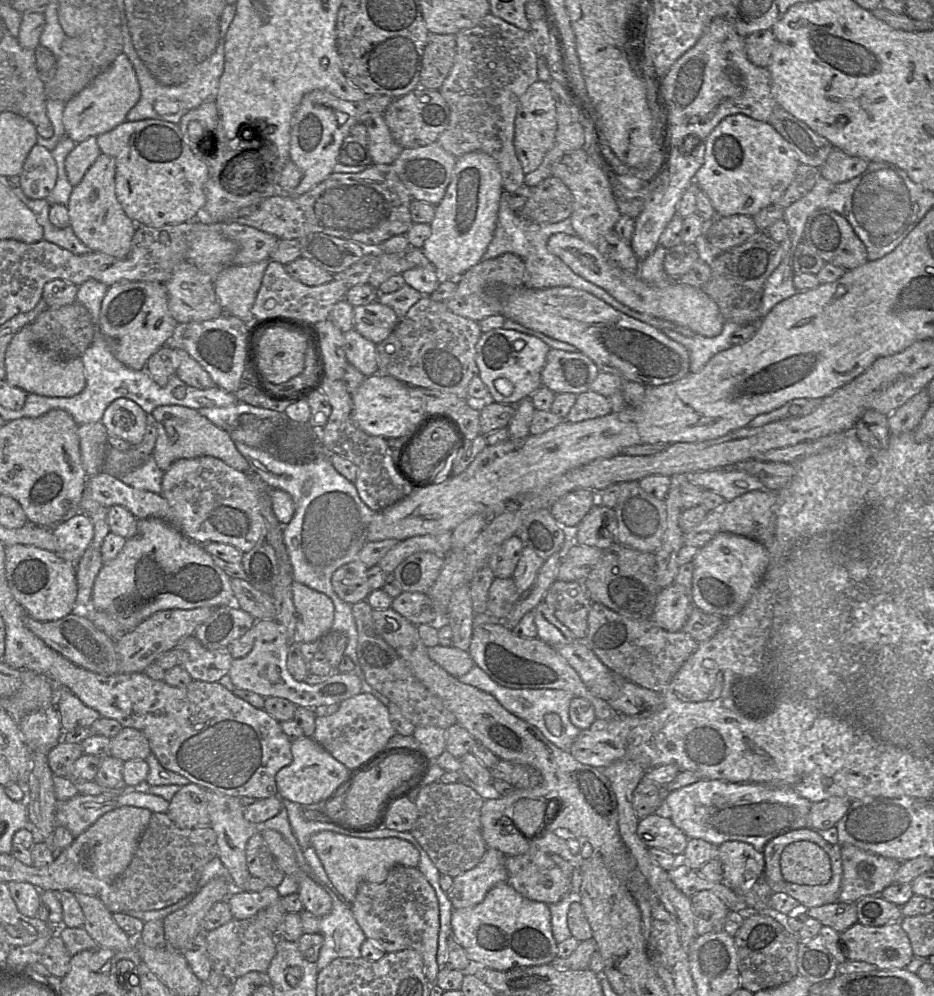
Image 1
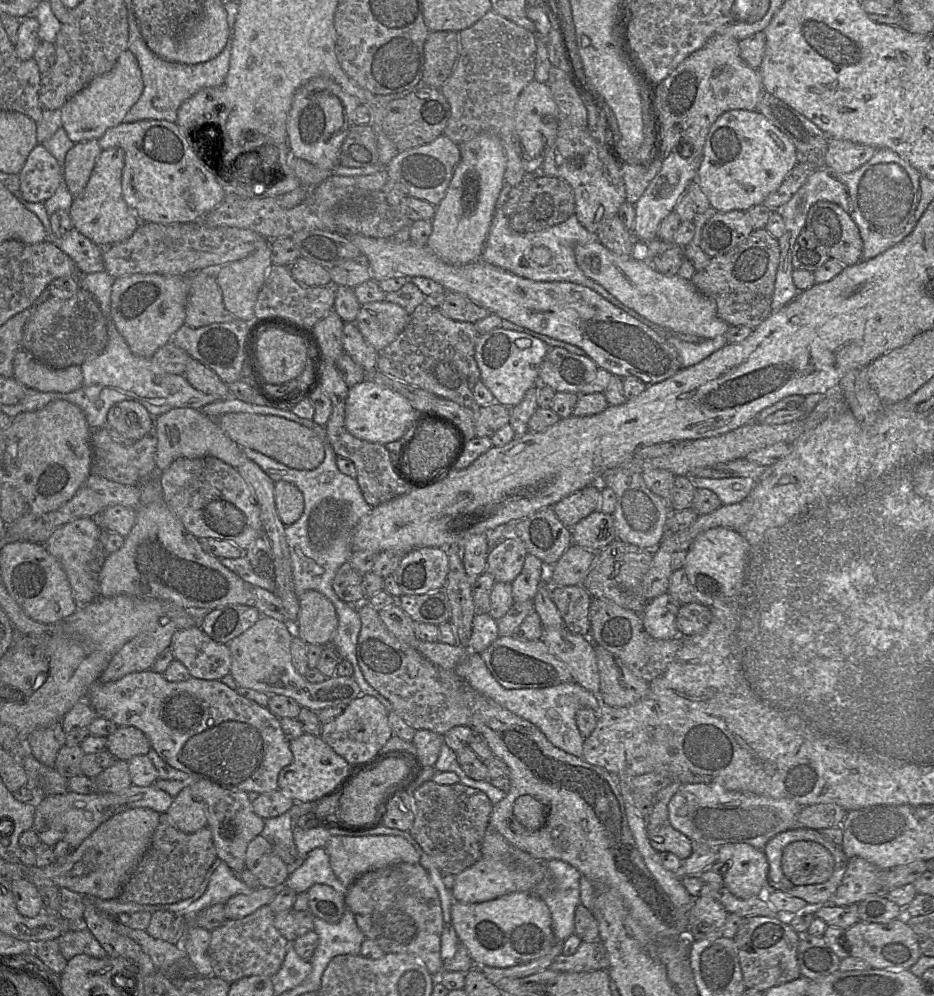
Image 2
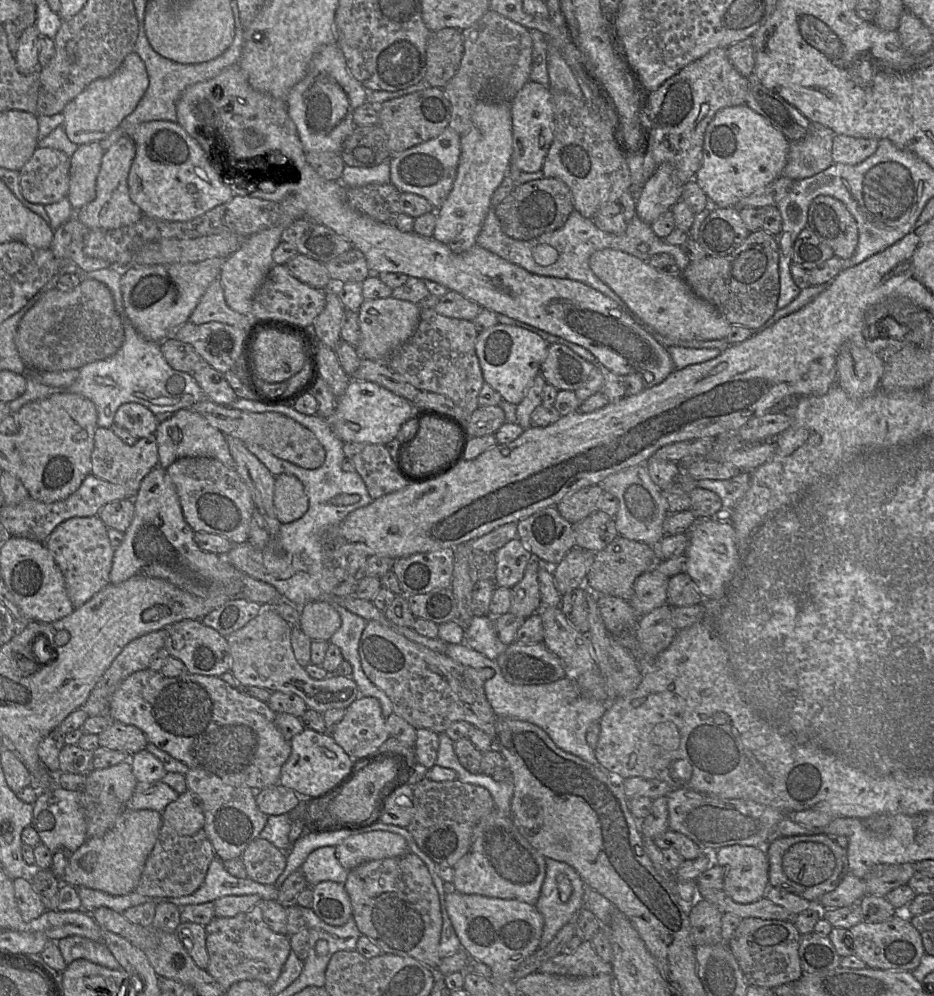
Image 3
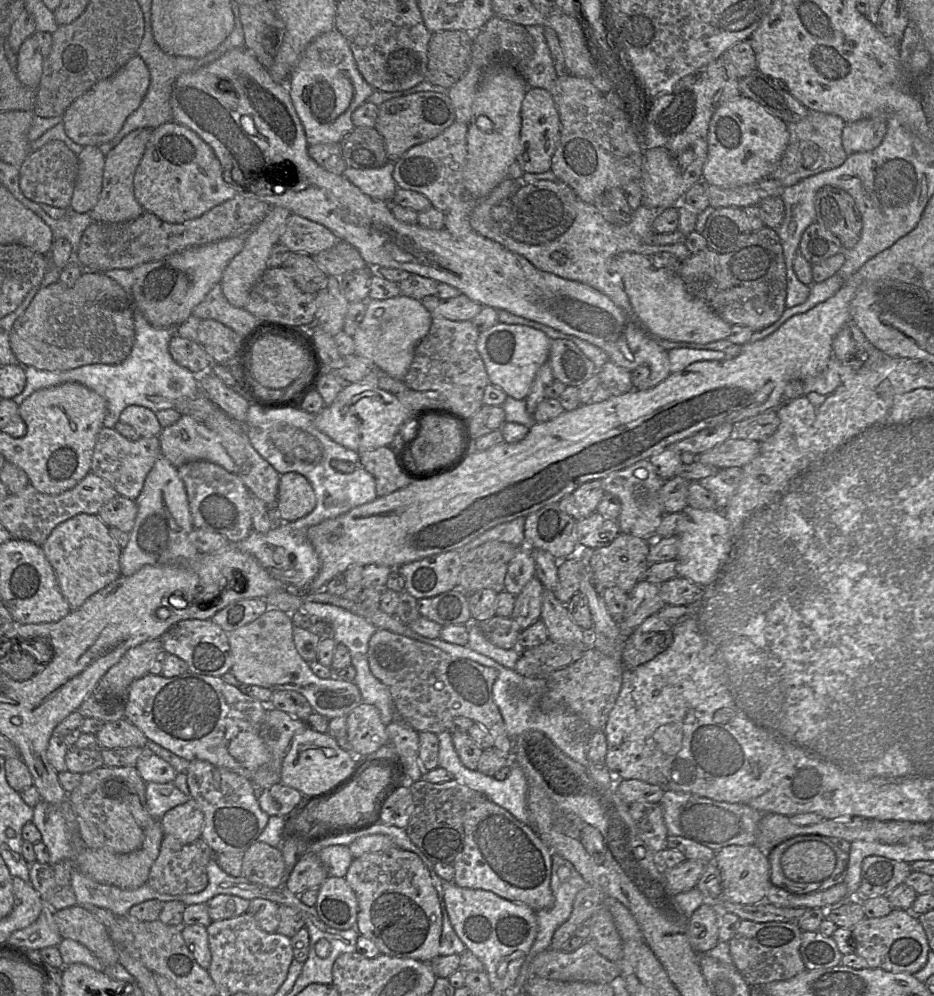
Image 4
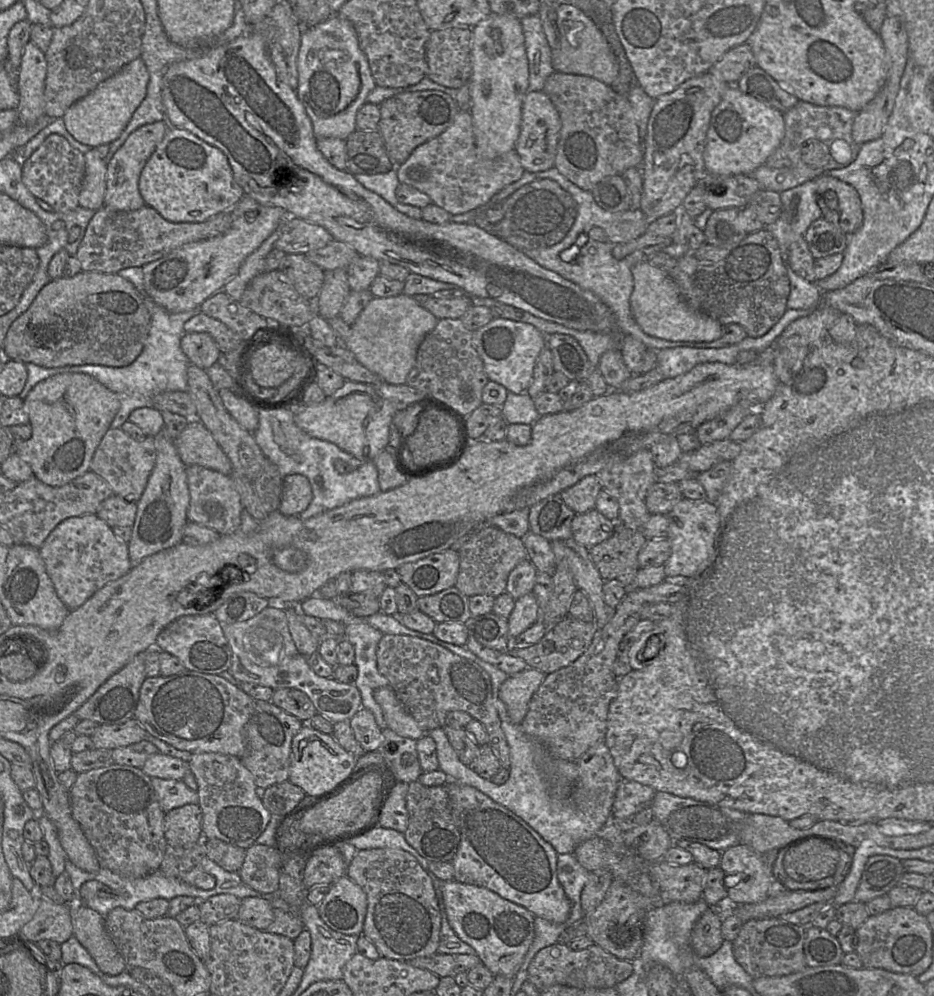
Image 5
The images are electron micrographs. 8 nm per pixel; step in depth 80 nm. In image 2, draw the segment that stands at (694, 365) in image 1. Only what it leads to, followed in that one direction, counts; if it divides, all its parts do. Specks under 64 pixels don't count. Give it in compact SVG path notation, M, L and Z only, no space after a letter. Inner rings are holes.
M726 334L701 342L687 342L674 336L665 337L666 341L673 346L680 357L680 369L689 368L708 358L727 344Z

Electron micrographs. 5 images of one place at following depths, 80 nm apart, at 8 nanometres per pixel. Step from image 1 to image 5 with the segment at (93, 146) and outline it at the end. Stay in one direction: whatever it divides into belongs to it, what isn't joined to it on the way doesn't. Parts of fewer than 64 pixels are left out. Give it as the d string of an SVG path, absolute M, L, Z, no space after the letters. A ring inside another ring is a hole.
M91 148L84 154L85 176L79 193L80 207L97 211L104 206L106 191L106 163L97 152Z

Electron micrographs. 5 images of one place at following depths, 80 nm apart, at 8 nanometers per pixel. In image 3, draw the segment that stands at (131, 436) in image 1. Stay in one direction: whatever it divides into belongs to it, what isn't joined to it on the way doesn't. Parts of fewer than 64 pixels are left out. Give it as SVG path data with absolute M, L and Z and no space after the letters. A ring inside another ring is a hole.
M135 402L122 404L114 416L114 424L128 430L138 439L155 433L158 423L151 410Z

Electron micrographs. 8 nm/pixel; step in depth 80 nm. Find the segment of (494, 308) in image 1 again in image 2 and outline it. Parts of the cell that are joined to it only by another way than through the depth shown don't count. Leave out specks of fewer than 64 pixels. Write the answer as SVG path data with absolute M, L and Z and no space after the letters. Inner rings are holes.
M446 292L445 299L438 309L447 318L473 324L491 314L488 309L476 305L457 292Z

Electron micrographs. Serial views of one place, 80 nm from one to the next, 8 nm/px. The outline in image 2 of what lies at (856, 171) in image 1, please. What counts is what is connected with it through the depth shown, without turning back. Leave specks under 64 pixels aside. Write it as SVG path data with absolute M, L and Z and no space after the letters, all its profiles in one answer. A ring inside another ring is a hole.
M829 139L824 156L824 168L830 168L839 173L853 172L866 164L877 150L872 146L848 140Z

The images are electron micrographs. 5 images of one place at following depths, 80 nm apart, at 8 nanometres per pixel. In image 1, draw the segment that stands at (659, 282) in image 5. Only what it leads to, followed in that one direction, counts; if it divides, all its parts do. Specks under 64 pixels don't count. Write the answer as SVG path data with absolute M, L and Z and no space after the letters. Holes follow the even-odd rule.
M556 233L549 237L547 248L571 270L585 280L601 287L625 306L644 314L664 319L691 329L695 334L714 337L721 333L725 322L717 304L699 287L672 281L664 287L645 283L637 272L622 269L605 258L595 244L577 235Z

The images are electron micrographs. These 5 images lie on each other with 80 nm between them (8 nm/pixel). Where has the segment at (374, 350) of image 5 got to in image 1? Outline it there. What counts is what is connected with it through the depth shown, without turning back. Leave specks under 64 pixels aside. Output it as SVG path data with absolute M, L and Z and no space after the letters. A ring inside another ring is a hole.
M378 301L353 307L353 328L374 344L385 340L398 322L394 310Z

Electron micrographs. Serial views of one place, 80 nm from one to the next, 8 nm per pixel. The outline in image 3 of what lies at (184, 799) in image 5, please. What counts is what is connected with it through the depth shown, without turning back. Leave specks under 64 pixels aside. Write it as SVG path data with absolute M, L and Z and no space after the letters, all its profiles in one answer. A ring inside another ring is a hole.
M161 780L155 783L138 782L125 811L154 810L162 813L179 794Z

